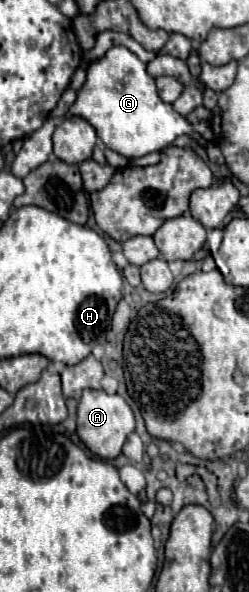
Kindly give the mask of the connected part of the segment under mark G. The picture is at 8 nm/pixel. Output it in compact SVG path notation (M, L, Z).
M113 46L103 58L93 60L87 66L85 84L77 90L77 98L71 106L71 114L85 118L105 142L107 148L119 152L121 156L133 160L151 152L159 152L181 134L194 132L212 141L215 136L209 123L202 121L189 124L181 114L165 104L155 88L155 80L147 74L145 62L137 58L127 46Z

